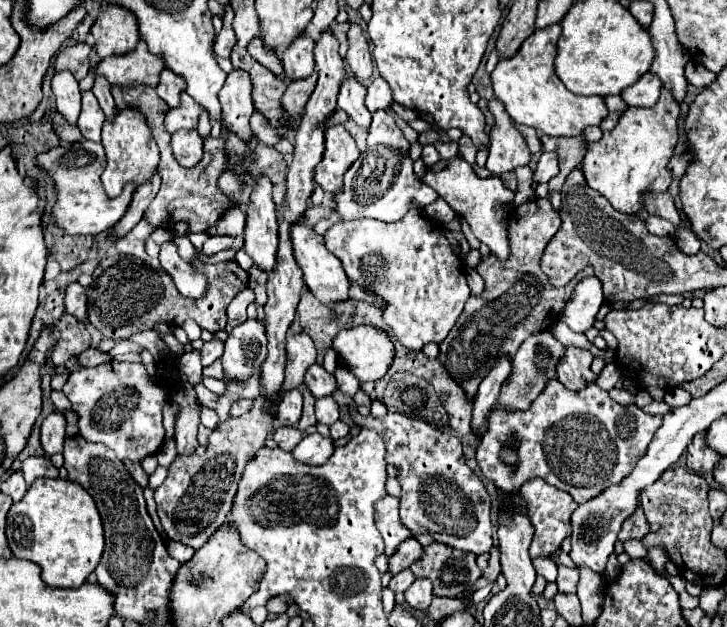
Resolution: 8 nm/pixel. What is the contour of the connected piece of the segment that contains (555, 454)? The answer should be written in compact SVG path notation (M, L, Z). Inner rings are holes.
M551 380L523 412L493 408L489 430L477 448L477 462L481 474L505 492L519 492L531 478L543 478L551 486L569 492L577 504L583 504L631 474L635 462L647 452L659 422L661 416L651 416L635 404L617 404L609 392L593 382L583 390L567 390L559 380ZM507 442L515 444L517 454L517 466L511 468L499 462L499 450Z

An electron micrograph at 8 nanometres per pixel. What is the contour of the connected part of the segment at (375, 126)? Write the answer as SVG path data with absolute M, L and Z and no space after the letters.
M384 110L373 114L371 128L369 128L367 141L373 142L373 148L367 148L347 170L343 182L343 194L351 190L355 198L339 198L335 200L335 212L341 220L361 220L361 218L375 218L381 222L395 222L407 214L411 206L427 206L439 198L439 194L425 186L421 178L413 174L413 162L409 158L409 142L401 134L393 116Z

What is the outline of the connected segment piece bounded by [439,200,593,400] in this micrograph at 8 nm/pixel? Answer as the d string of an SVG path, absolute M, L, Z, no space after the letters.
M531 200L509 214L509 242L511 242L509 260L499 262L491 254L483 258L481 264L477 266L477 272L485 280L485 292L477 298L471 296L467 300L465 310L459 316L457 324L439 344L441 348L439 362L443 362L451 378L455 378L459 386L463 386L467 398L473 400L477 396L481 380L499 362L501 354L503 356L515 354L515 350L519 350L523 340L555 324L563 306L567 304L567 298L571 298L575 284L583 276L593 274L593 270L587 266L563 288L555 288L549 284L549 278L543 274L539 266L539 258L543 256L543 250L549 244L549 236L553 236L559 230L559 226L561 226L559 214L547 200Z

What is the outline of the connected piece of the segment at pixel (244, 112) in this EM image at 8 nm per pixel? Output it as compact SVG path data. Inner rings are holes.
M231 70L227 74L225 86L219 92L219 102L223 108L223 120L229 130L239 134L243 140L251 138L249 118L255 112L251 102L251 80L245 70Z

